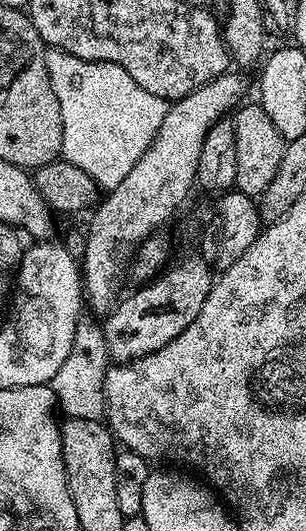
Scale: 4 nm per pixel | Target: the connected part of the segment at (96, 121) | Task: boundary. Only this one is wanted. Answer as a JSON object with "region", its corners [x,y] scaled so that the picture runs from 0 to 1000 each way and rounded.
{"region":[[[150,96],[154,132],[180,139],[186,113],[206,117],[225,136],[265,151],[265,222],[252,207],[252,169],[206,147],[167,147],[180,185],[193,185],[193,207],[206,215],[206,275],[199,294],[229,301],[258,320],[297,331],[320,356],[353,358],[389,350],[428,322],[428,313],[467,298],[480,275],[507,260],[552,196],[507,177],[480,177],[415,132],[386,121],[333,113],[245,109],[216,98]]]}

